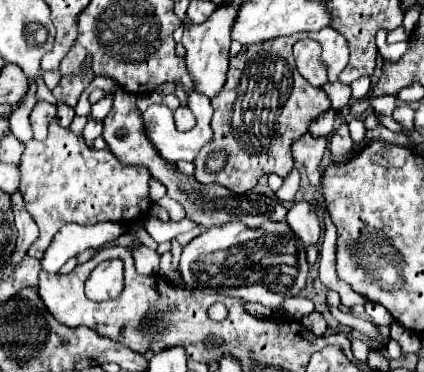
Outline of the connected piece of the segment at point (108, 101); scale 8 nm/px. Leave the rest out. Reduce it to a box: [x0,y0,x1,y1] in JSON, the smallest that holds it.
[91,94,113,121]

